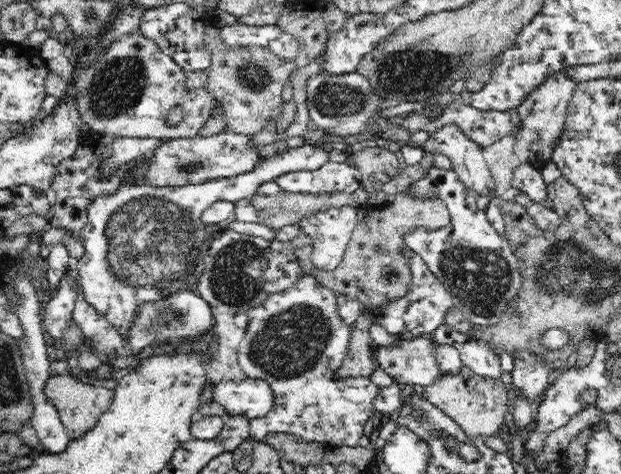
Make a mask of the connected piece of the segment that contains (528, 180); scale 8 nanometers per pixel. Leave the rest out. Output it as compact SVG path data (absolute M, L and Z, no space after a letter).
M521 164L514 170L512 188L528 194L537 204L553 211L556 210L554 200L549 197L549 192L547 192L547 183L542 177L540 168Z

